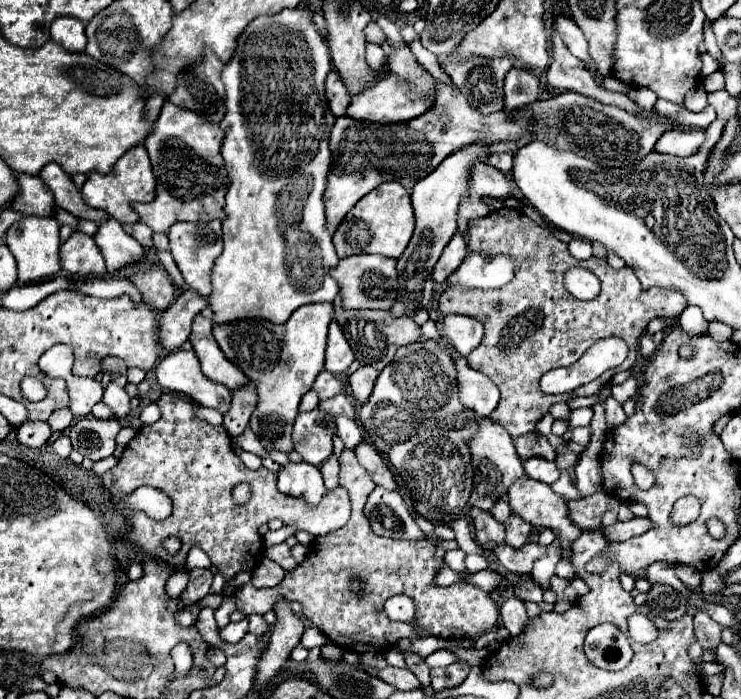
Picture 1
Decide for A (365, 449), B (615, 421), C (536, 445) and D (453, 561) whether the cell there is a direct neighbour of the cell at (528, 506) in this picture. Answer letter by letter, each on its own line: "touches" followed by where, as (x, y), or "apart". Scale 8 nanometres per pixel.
A: apart
B: apart
C: apart
D: apart

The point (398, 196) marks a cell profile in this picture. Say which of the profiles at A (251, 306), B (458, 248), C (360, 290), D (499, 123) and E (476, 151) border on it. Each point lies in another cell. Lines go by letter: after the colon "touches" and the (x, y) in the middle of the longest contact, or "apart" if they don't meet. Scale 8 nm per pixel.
A: touches (334, 246)
B: apart
C: touches (369, 253)
D: touches (368, 193)
E: touches (413, 227)

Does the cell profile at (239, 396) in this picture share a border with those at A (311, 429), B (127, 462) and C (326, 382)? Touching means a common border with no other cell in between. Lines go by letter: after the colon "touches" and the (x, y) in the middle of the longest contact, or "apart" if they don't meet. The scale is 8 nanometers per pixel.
A: apart
B: touches (227, 432)
C: apart

